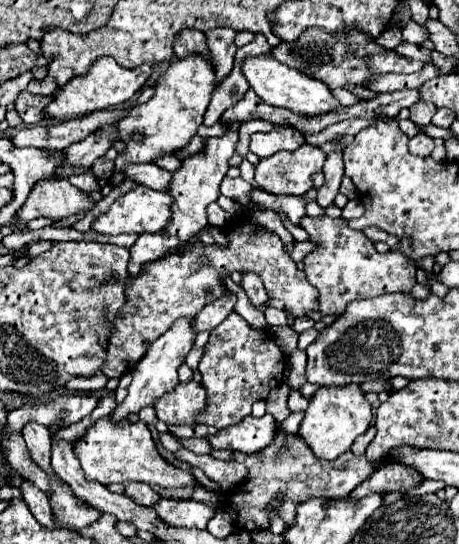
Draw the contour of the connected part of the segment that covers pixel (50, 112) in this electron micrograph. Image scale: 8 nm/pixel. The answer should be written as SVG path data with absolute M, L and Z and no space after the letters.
M103 56L97 62L93 62L91 70L85 76L77 76L71 82L67 82L63 88L57 88L51 104L45 106L43 114L47 114L47 118L69 120L69 118L77 118L77 116L83 116L83 114L89 114L89 112L95 112L95 110L105 110L105 108L125 104L147 82L149 76L151 76L151 66L149 64L127 70L127 68L119 66L115 62L115 58Z

